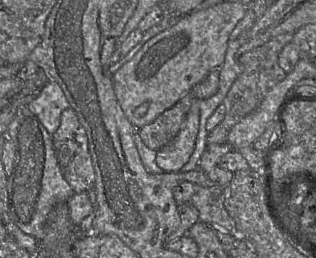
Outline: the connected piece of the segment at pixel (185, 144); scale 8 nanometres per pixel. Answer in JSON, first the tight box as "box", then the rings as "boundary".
{"box":[156,98,200,172],"boundary":[[[193,98],[179,133],[157,151],[156,164],[164,172],[180,172],[188,162],[196,143],[200,123],[199,99]]]}

